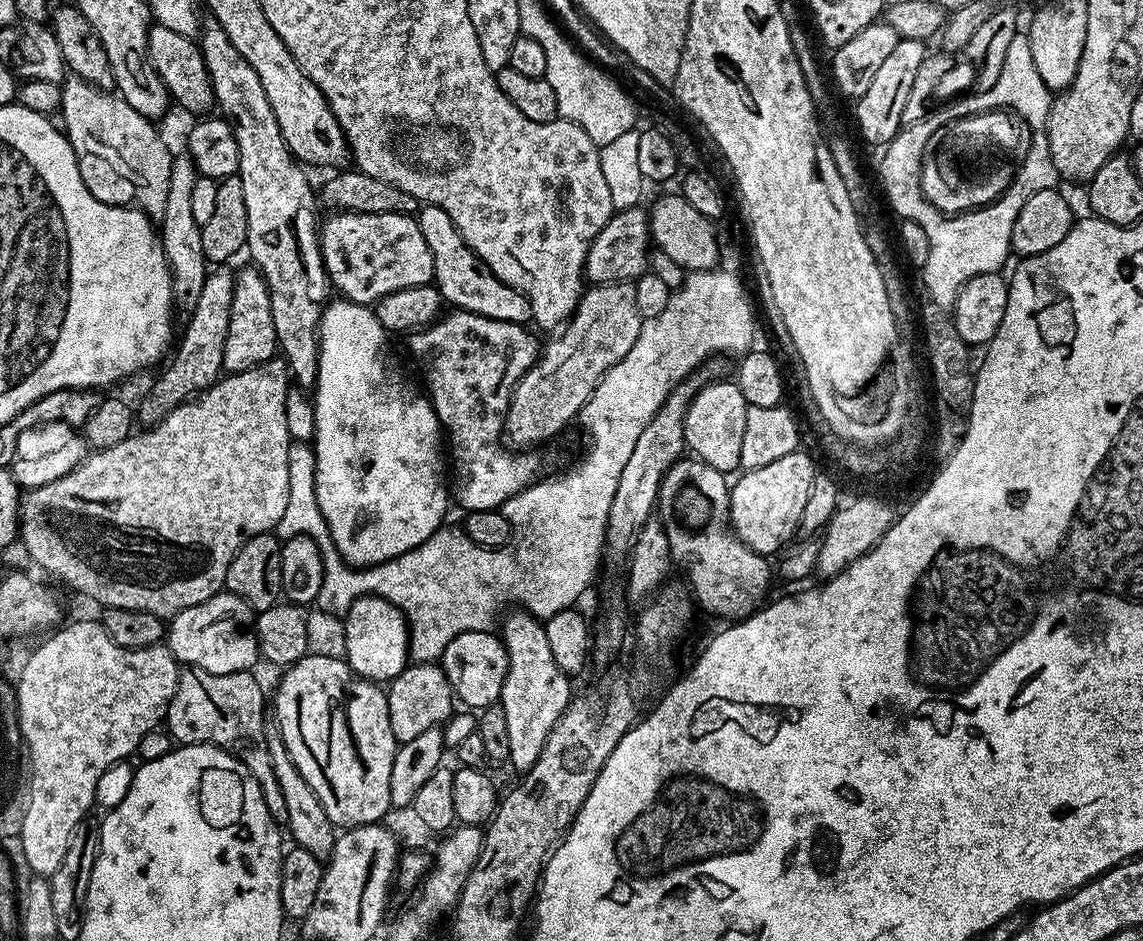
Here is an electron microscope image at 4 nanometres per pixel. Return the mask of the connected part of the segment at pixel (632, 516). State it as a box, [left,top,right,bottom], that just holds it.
[606,374,702,554]

